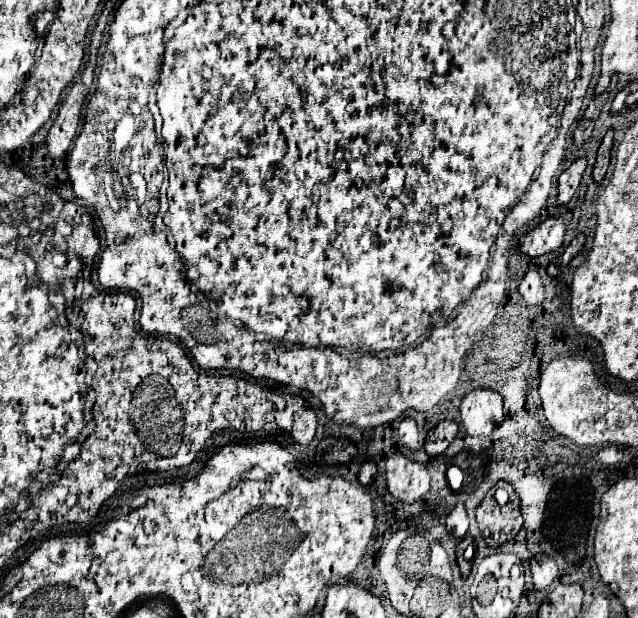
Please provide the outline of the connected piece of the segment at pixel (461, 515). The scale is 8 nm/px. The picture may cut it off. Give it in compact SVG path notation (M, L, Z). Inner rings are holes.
M457 504L449 516L447 516L447 530L449 534L453 534L455 538L463 538L467 534L469 528L469 520L467 520L467 512L463 504Z

